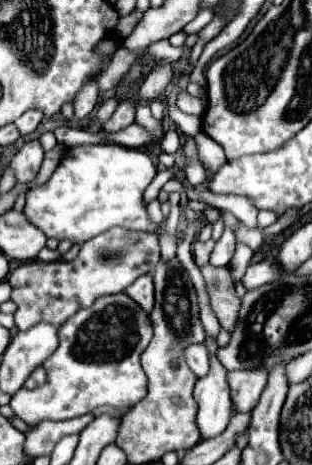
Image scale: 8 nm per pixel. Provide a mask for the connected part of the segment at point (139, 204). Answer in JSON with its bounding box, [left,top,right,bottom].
[24,144,158,244]

